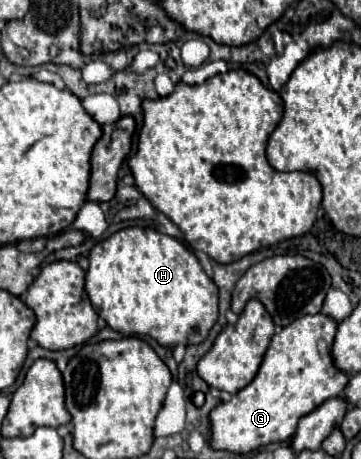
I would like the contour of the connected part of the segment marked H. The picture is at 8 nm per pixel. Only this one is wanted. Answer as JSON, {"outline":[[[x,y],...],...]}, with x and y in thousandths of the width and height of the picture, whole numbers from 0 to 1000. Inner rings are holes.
{"outline":[[[346,497],[258,536],[247,553],[247,588],[235,597],[235,632],[269,684],[319,723],[357,732],[418,732],[446,754],[557,749],[601,702],[601,627],[562,593],[551,566],[496,523],[424,497]]]}

